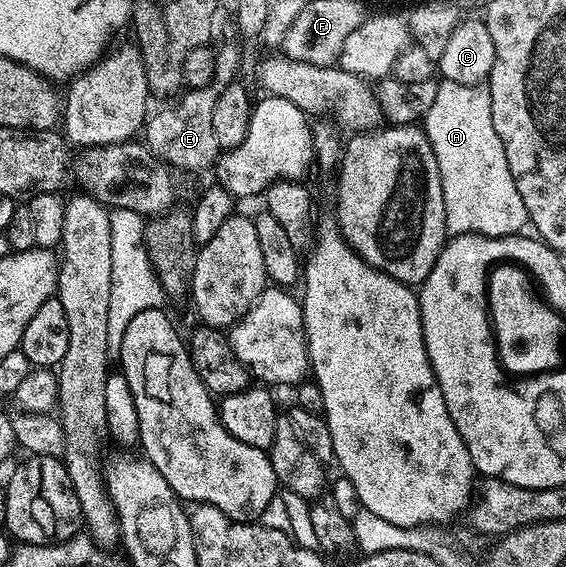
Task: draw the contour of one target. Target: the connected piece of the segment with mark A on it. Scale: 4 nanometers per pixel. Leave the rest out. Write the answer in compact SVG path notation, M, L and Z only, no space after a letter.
M440 79L437 99L429 106L429 114L423 116L421 127L437 158L445 198L445 226L451 236L513 236L528 227L525 202L521 202L517 182L509 170L505 146L493 130L490 87Z

